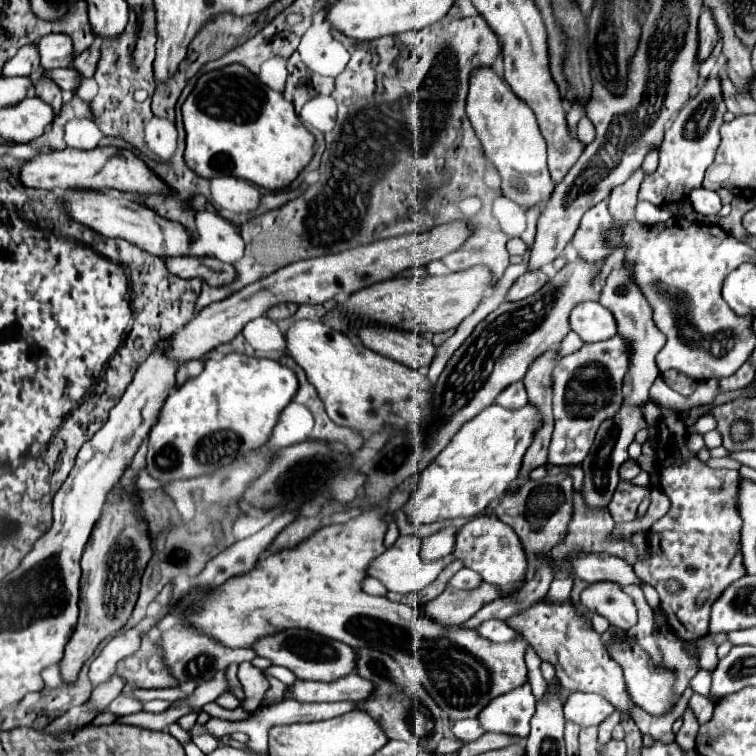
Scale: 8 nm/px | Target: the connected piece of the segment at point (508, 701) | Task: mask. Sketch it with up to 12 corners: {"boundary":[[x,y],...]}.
{"boundary":[[530,683],[492,699],[486,731],[526,739],[536,699]]}

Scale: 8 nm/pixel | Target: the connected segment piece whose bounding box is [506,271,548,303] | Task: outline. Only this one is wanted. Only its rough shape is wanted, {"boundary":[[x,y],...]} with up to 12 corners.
{"boundary":[[544,271],[518,277],[506,299],[522,301],[546,283]]}

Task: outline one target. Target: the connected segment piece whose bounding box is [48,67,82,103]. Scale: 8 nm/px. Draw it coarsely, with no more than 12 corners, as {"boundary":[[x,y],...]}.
{"boundary":[[76,69],[48,71],[60,85],[63,103],[74,97],[82,83]]}

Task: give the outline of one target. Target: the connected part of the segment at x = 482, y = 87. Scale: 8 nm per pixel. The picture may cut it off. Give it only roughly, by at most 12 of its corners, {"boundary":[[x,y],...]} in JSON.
{"boundary":[[492,67],[466,115],[504,197],[544,205],[554,181],[530,107]]}

